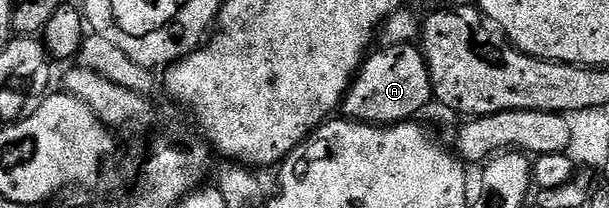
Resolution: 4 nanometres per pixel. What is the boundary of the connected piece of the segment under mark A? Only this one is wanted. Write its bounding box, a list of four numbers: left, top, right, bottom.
[340,44,434,126]

